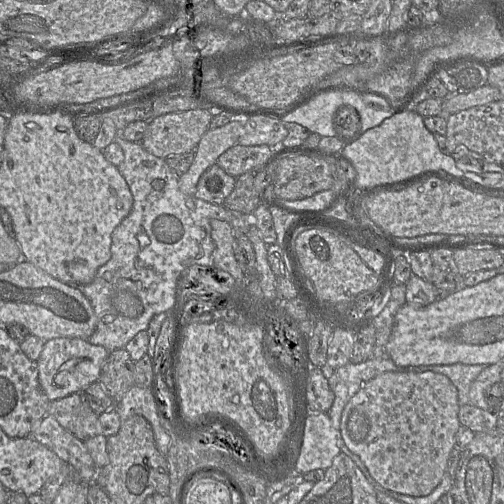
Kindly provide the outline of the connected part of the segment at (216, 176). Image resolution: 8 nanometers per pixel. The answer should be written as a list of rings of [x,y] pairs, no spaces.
[[[214,164],[200,176],[194,196],[212,204],[223,205],[232,192],[235,182],[236,178]]]

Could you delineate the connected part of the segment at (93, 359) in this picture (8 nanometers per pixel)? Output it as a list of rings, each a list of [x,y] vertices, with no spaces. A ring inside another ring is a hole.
[[[54,338],[45,341],[37,360],[38,380],[50,401],[82,392],[94,382],[99,381],[101,367],[109,356],[109,351],[100,345],[93,345],[81,338]]]

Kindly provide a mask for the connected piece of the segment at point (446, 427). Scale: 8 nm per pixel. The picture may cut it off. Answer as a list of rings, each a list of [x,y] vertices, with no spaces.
[[[385,372],[370,379],[343,409],[340,434],[371,476],[387,490],[412,497],[429,495],[441,482],[461,423],[458,391],[445,375]]]

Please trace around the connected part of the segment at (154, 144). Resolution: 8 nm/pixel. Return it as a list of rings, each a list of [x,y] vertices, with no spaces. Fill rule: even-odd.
[[[193,109],[158,116],[148,124],[142,146],[151,154],[166,159],[195,152],[213,118],[210,111]]]

